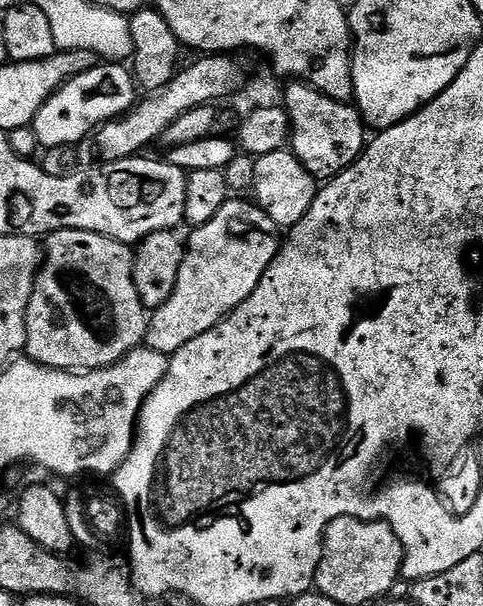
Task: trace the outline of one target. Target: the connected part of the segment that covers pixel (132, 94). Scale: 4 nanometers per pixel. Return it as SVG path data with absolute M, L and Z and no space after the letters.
M96 64L83 69L79 74L73 75L48 98L43 108L36 114L36 119L32 121L31 128L38 136L41 147L47 150L60 150L63 146L76 146L80 141L91 139L100 127L114 122L117 118L124 117L131 111L138 101L138 83L129 67L124 64Z

